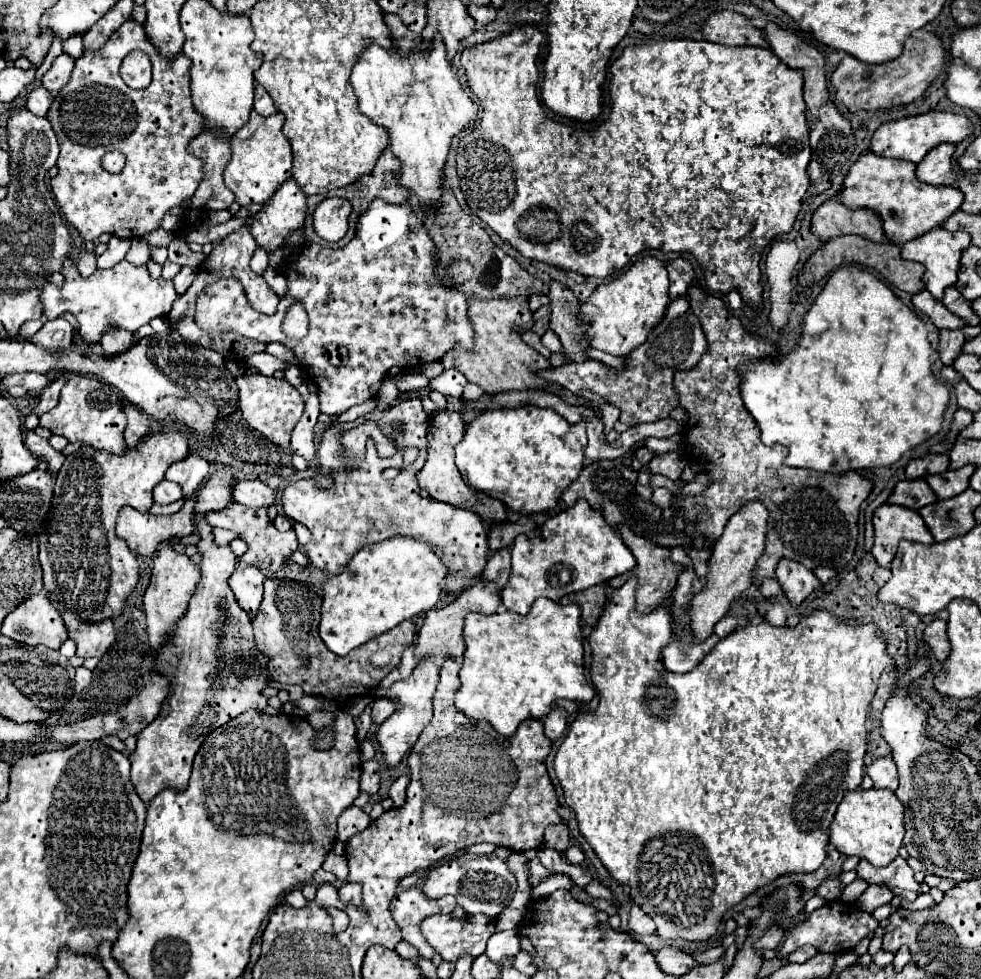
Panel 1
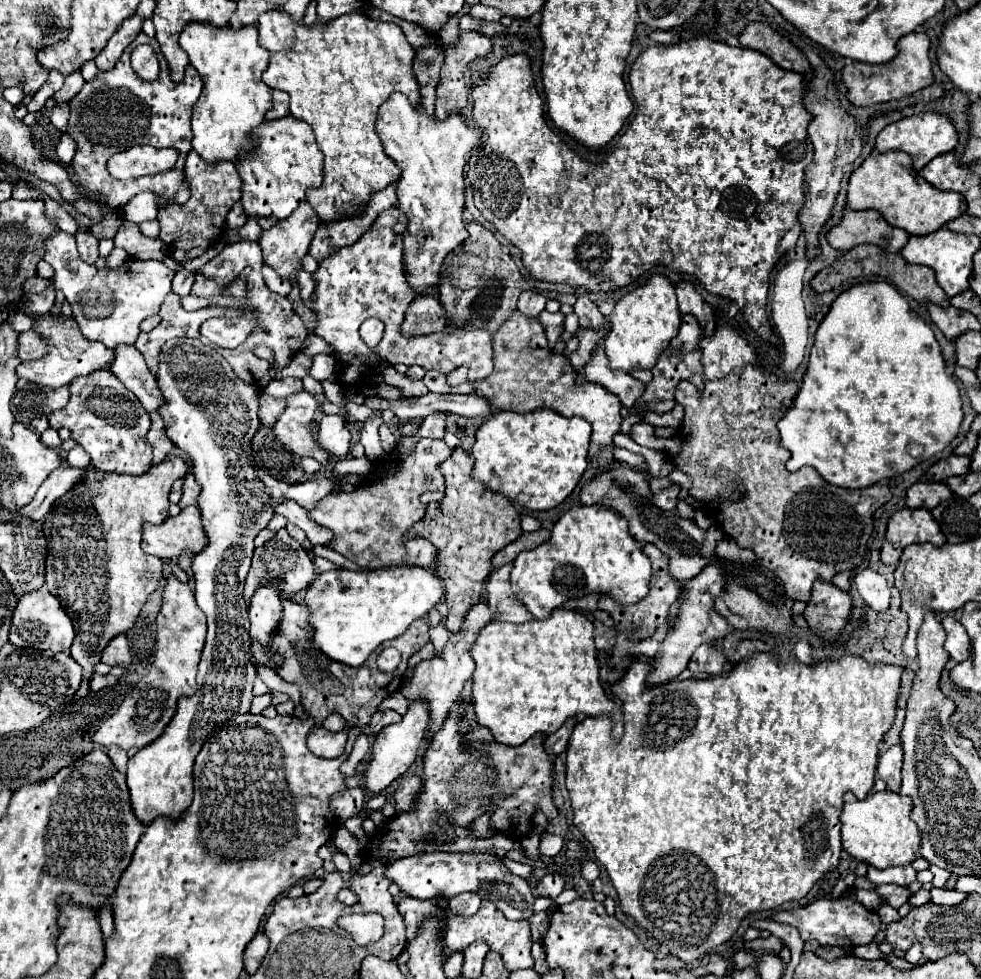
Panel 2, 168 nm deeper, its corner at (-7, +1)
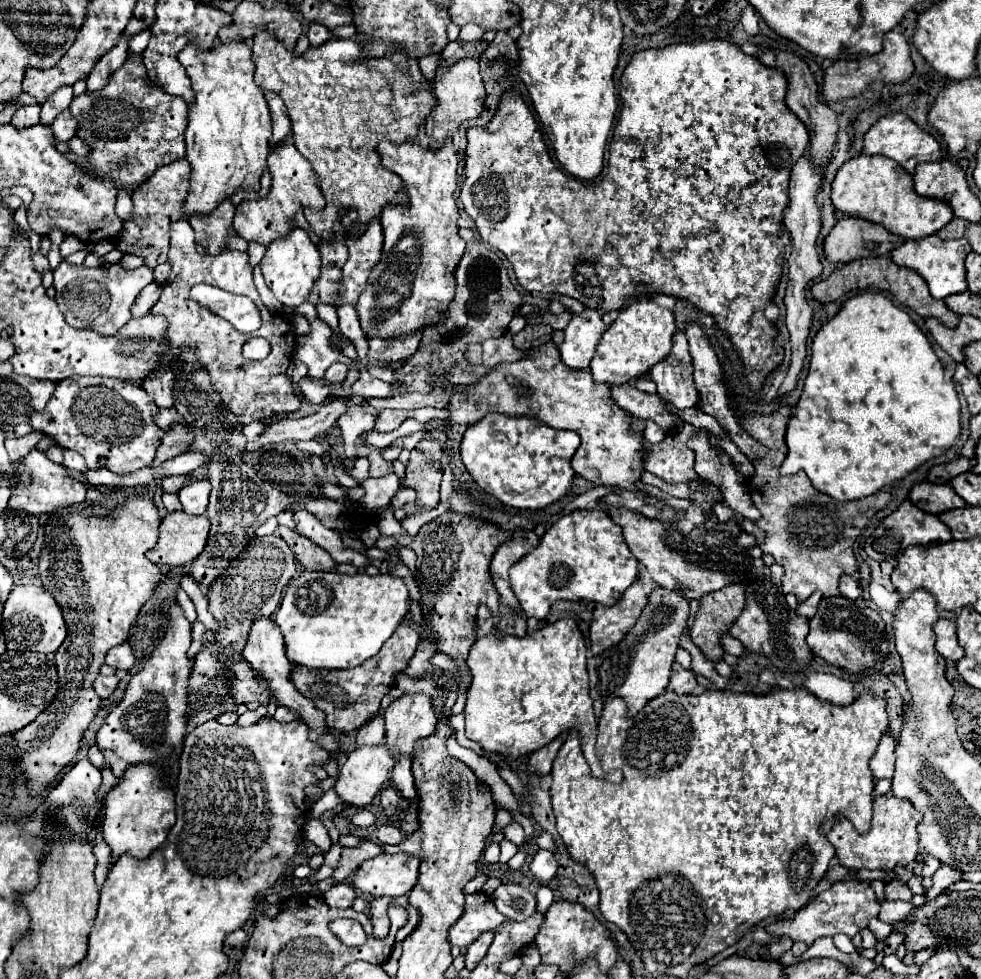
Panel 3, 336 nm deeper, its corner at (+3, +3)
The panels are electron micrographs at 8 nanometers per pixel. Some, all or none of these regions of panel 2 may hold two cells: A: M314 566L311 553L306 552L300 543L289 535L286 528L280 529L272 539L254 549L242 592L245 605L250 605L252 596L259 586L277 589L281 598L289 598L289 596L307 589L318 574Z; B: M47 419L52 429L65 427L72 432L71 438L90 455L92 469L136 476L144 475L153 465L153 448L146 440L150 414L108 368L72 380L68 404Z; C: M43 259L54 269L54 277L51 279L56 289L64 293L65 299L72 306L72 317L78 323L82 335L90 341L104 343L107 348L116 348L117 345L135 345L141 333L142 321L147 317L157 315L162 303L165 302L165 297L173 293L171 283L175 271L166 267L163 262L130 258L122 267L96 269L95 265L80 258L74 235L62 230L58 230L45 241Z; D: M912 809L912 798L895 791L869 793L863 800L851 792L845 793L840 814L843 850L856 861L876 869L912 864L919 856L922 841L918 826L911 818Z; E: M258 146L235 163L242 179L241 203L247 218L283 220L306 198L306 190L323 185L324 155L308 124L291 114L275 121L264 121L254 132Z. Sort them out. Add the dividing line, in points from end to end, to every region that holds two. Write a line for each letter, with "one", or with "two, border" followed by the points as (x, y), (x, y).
A: one
B: one
C: one
D: one
E: one

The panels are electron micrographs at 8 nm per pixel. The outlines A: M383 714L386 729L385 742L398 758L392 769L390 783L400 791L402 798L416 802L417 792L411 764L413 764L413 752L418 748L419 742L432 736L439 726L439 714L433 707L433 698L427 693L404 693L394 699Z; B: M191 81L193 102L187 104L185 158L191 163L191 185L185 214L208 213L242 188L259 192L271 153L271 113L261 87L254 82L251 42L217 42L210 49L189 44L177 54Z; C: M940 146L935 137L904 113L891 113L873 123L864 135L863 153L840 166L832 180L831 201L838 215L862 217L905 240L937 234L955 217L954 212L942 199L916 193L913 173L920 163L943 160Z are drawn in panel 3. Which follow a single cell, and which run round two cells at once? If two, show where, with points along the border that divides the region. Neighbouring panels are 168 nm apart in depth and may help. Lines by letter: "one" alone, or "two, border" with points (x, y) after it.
A: one
B: one
C: two, border (863, 153), (888, 156), (912, 174)

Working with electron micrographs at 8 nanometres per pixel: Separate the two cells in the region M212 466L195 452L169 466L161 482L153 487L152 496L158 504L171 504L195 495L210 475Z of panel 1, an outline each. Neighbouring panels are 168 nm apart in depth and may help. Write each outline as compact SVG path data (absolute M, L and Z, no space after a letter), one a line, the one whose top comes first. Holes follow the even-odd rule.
M188 452L185 458L177 460L166 470L164 479L176 482L183 489L184 499L195 495L196 491L210 475L212 466L195 452Z
M167 479L161 480L153 487L152 496L158 504L171 504L184 499L183 489L179 484Z

